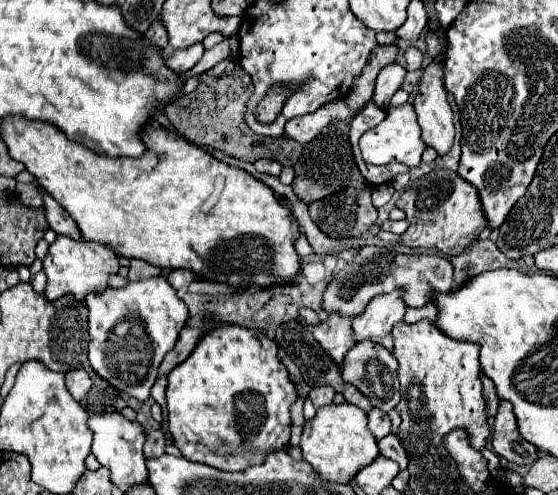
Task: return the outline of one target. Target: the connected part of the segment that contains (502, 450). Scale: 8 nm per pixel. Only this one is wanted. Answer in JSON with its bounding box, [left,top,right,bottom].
[491,402,537,464]

